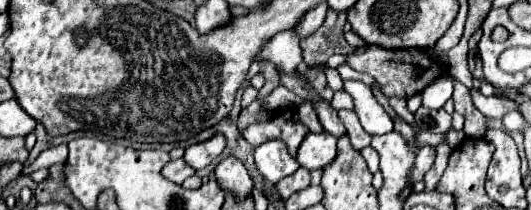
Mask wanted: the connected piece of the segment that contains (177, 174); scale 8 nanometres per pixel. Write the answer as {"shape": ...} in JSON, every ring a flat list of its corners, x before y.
{"shape":[[183,158,173,160,163,168,163,176,177,182,177,184,181,184,185,178,189,178,193,174,195,174,195,170,191,170,191,166,187,166,187,162,183,162]]}

